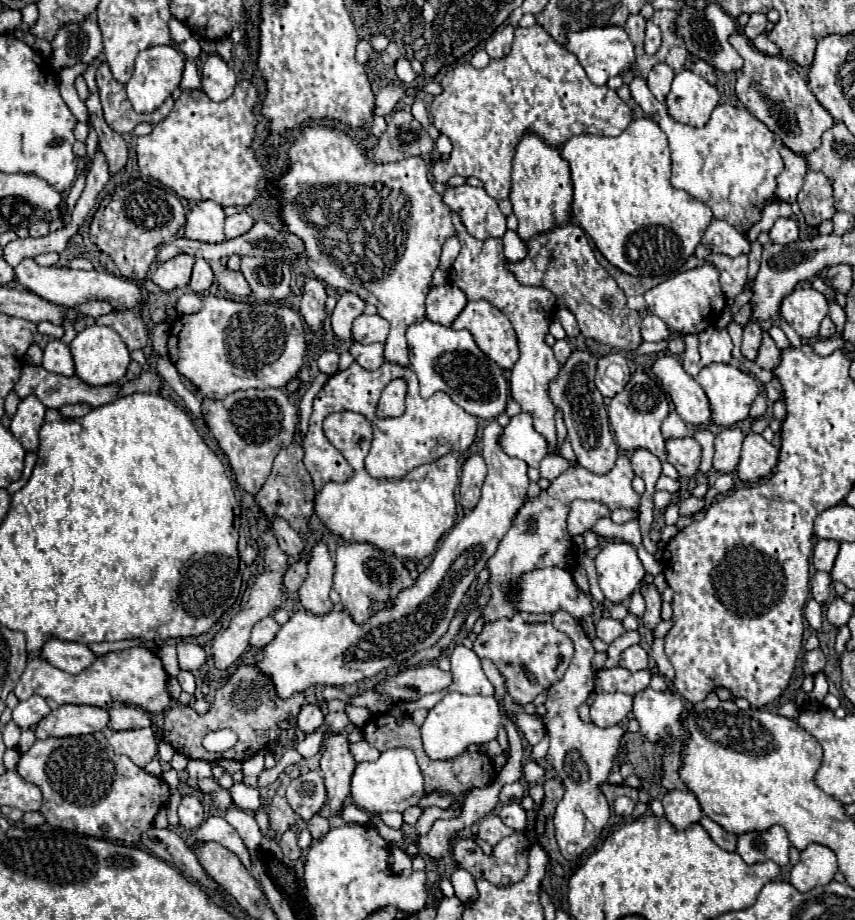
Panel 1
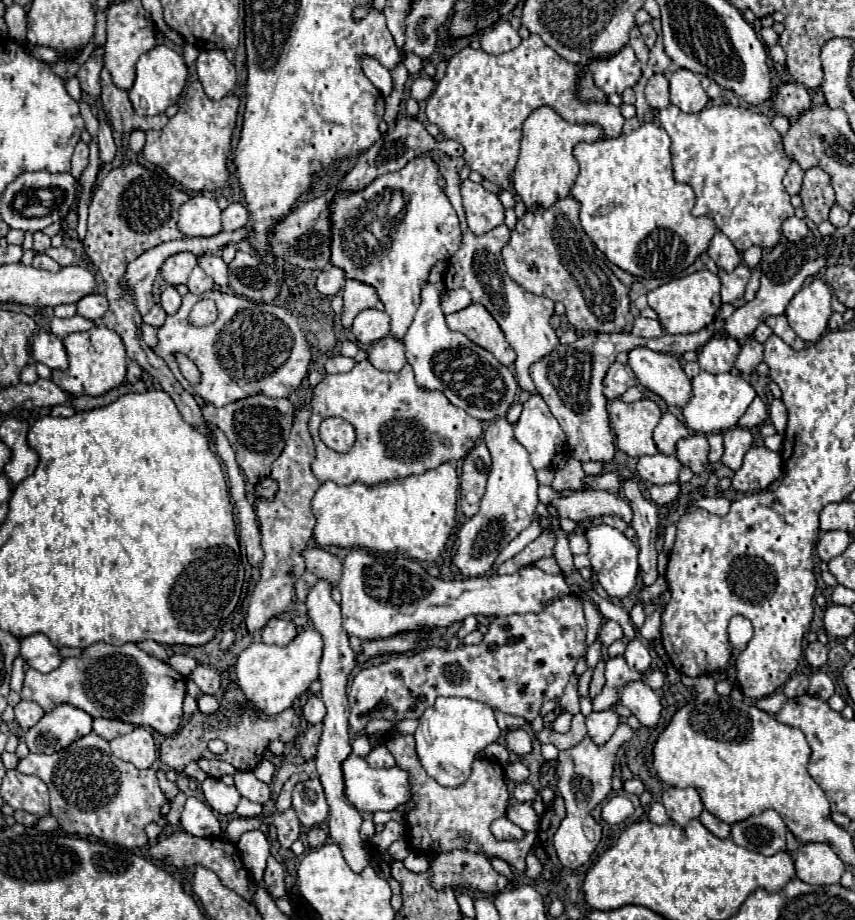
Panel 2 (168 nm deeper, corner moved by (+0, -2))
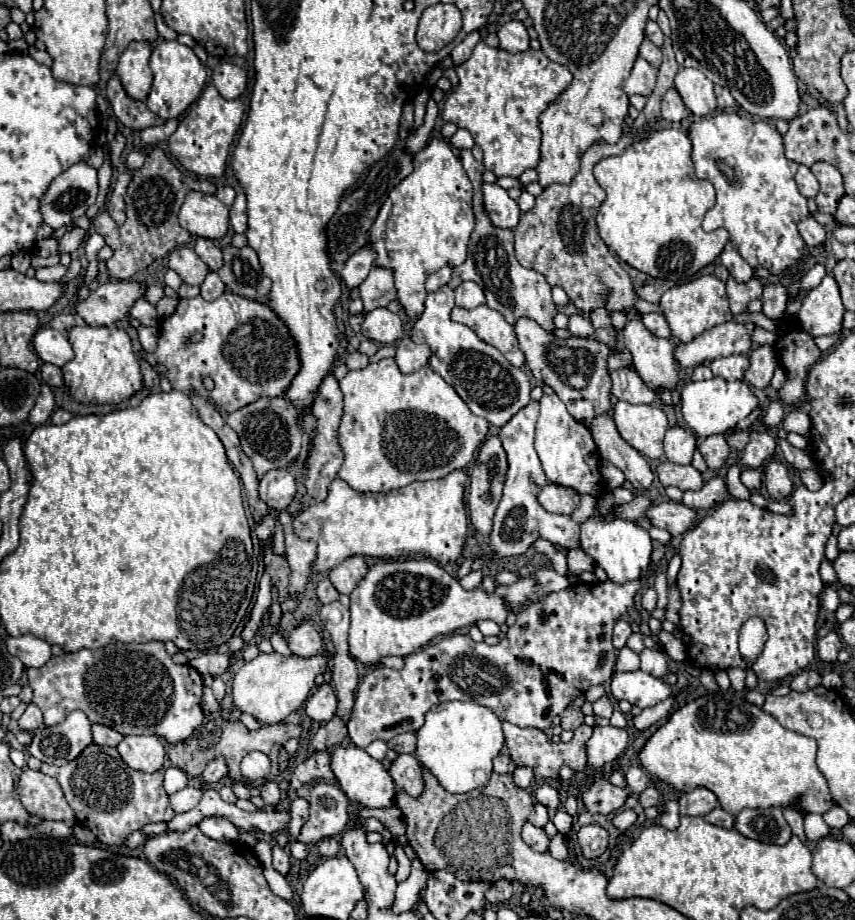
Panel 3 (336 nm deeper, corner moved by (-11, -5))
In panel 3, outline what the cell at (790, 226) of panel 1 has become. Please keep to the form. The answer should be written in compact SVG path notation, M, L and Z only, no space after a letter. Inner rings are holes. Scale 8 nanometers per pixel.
M811 216L799 222L799 234L805 240L807 246L819 246L825 242L825 228L821 224L817 224Z

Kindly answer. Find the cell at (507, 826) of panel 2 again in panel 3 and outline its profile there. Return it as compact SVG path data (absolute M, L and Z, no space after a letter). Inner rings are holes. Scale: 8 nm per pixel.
M525 822L525 824L523 824L521 838L523 838L523 842L525 842L531 850L535 850L535 852L547 852L549 838L545 836L543 828L537 828L537 826L531 826L529 822Z

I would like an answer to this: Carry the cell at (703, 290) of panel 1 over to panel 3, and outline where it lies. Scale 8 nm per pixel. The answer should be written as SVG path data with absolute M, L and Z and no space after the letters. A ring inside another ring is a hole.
M701 276L693 282L687 282L687 284L667 290L661 296L661 310L665 314L665 320L667 320L673 336L679 342L691 342L705 330L725 324L733 318L733 314L729 310L729 300L725 294L725 282L719 280L717 276Z

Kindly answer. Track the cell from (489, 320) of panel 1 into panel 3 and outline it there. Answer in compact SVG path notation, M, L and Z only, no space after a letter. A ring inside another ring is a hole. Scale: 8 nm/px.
M477 306L473 310L465 308L453 308L451 320L469 326L483 342L495 346L513 366L521 368L525 364L523 352L519 348L519 340L515 338L515 330L511 324L503 320L503 316L489 308L489 306Z

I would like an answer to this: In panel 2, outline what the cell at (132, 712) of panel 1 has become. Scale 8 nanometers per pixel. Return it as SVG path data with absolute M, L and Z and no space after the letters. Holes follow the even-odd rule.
M94 719L92 721L92 733L104 737L106 741L112 741L118 735L130 733L132 729L134 729L134 725L128 725L128 723L116 721L116 719Z

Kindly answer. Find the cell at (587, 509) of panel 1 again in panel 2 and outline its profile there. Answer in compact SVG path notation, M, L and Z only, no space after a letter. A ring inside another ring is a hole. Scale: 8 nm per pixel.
M540 485L538 499L544 505L552 505L558 511L558 517L568 517L572 521L612 515L612 517L624 519L628 525L632 523L630 503L618 495L608 493L608 491L584 489L584 491L576 491L574 495L564 497L560 491Z

